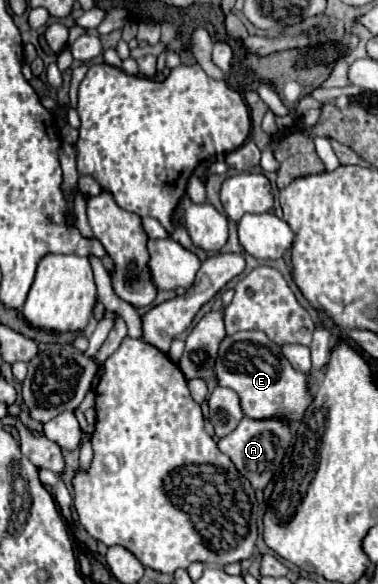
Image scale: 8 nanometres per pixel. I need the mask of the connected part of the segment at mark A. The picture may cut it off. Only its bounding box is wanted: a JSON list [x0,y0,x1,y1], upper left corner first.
[218,417,294,491]

